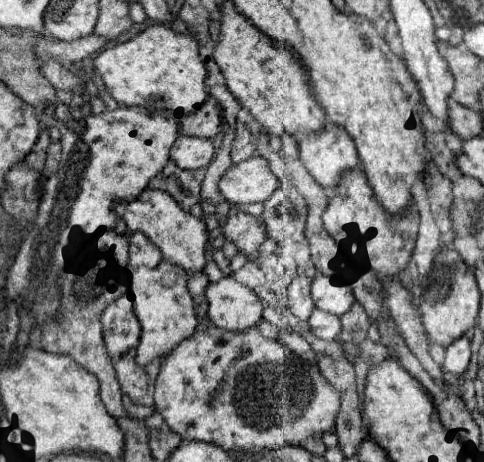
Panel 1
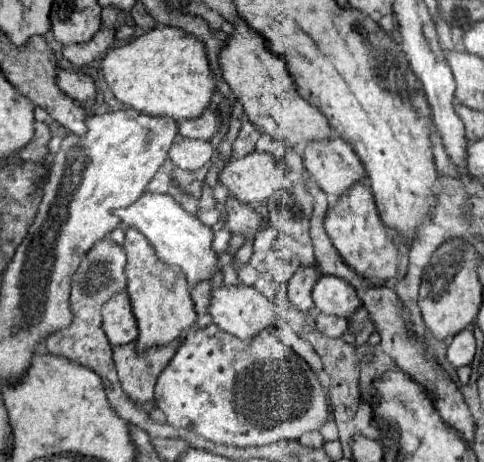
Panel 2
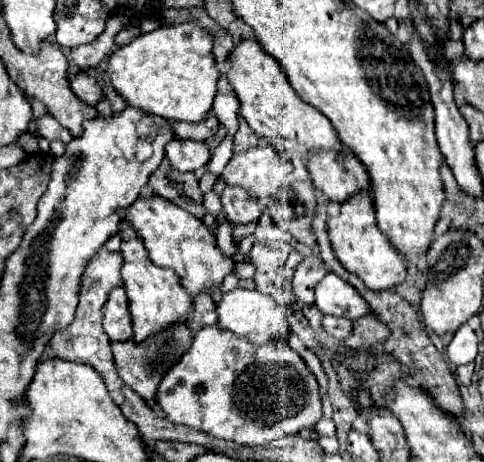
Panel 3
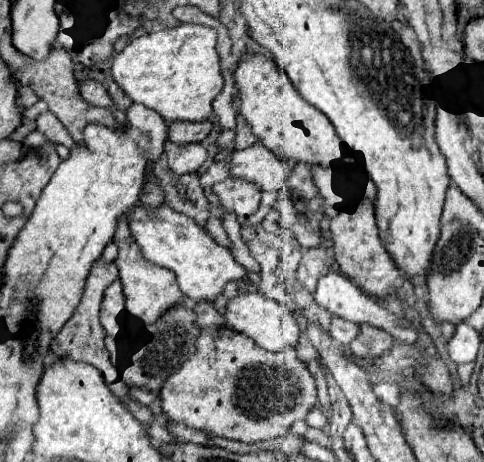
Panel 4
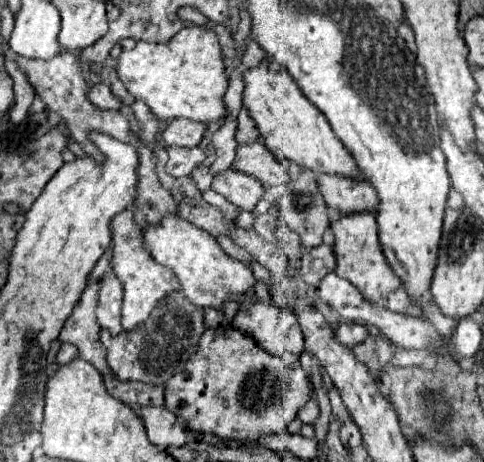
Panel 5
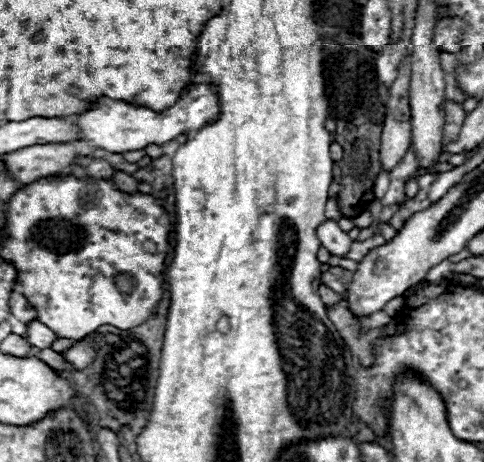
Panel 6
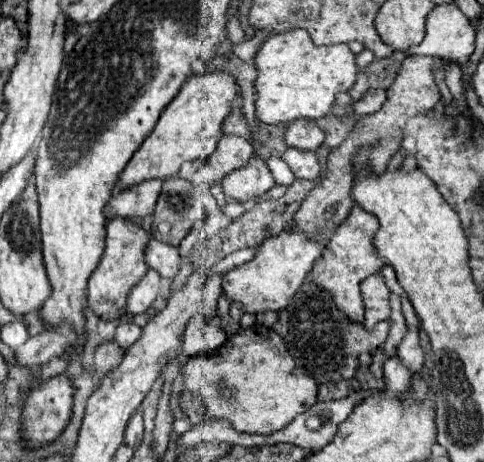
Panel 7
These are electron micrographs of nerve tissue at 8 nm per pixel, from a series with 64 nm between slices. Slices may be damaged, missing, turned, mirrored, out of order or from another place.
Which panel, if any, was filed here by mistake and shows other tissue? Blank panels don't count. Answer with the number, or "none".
6

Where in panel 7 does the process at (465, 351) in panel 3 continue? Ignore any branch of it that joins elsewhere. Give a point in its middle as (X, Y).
(13, 335)

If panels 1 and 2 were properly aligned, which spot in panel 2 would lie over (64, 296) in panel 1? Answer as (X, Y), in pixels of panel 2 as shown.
(64, 296)

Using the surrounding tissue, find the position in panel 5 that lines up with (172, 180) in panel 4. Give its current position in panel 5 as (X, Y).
(172, 180)

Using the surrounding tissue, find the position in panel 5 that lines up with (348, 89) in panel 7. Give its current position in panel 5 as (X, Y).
(135, 89)

